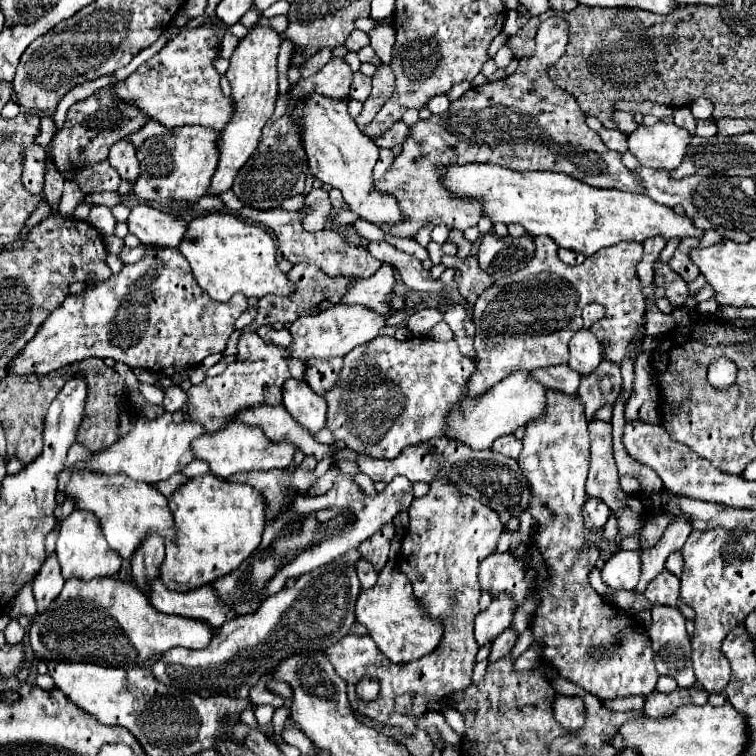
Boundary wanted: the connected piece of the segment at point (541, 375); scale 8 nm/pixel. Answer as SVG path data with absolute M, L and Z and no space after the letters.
M555 365L555 367L535 369L535 371L531 371L531 377L535 381L543 383L545 387L559 389L567 395L577 395L577 389L579 389L579 383L581 383L581 375L573 373L573 369L569 369L569 365Z

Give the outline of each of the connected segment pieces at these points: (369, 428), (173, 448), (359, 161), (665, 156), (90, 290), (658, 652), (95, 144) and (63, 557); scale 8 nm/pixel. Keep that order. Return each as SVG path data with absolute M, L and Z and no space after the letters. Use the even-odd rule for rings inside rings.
M417 335L407 341L399 341L395 337L375 337L363 345L357 345L343 357L343 369L339 379L331 391L325 393L327 401L327 427L331 429L337 441L343 441L347 449L355 453L369 451L371 457L377 459L393 459L405 447L429 441L433 437L443 435L445 413L457 403L457 399L465 397L467 381L475 373L475 361L461 355L455 341L433 341L431 337Z
M163 413L157 419L145 419L139 417L133 425L131 431L115 441L109 449L101 449L97 451L89 461L85 463L75 463L75 467L63 469L59 473L59 491L65 489L65 485L69 483L71 473L75 471L91 471L91 473L101 473L101 475L127 475L131 479L137 481L147 481L147 483L159 483L167 477L171 477L177 471L183 471L193 459L193 451L191 451L191 441L201 437L205 433L203 425L197 425L193 421L181 421L181 423L173 423L171 413Z
M311 97L301 105L301 121L305 121L305 151L309 157L311 173L343 193L345 203L353 213L365 221L383 227L383 225L401 225L405 221L399 203L393 195L377 191L373 179L373 167L379 157L379 147L364 135L353 117L347 111L347 101L329 101L325 97ZM357 165L363 165L365 171L357 171Z
M659 121L651 127L637 127L627 137L627 147L643 167L675 169L681 159L685 159L689 141L691 137L685 133L685 129L677 127L675 123Z
M151 247L135 265L123 265L119 273L111 273L111 277L107 277L105 281L87 285L87 289L79 295L69 295L61 309L53 311L49 315L49 321L41 325L37 337L29 341L25 353L21 353L21 357L17 357L17 361L9 367L9 373L47 375L87 357L113 357L115 361L127 363L131 369L145 367L153 369L153 373L157 375L173 377L197 367L211 353L223 353L229 335L233 333L235 319L245 311L245 297L233 297L227 303L213 301L197 285L189 263L179 249Z
M655 605L651 609L653 615L653 623L651 627L647 627L651 645L653 645L653 653L655 653L655 665L657 665L657 673L659 675L669 675L673 679L677 679L679 687L689 687L695 685L695 677L693 677L693 667L689 661L689 653L691 653L691 643L685 631L685 615L681 613L679 607L669 607L669 605Z
M103 89L101 93L75 103L69 109L63 127L51 139L53 145L49 149L49 157L53 159L53 165L63 179L73 179L87 165L105 161L109 145L113 145L113 141L129 137L137 129L141 129L141 125L145 125L145 117L141 117L135 109L129 109L129 105L117 105L117 101L113 101L107 91L109 89Z
M83 509L73 511L67 519L63 519L55 553L61 563L61 571L65 579L77 577L83 581L91 581L95 577L113 577L121 567L121 557L117 555L117 551L113 551L107 545L97 517L91 511L83 511Z

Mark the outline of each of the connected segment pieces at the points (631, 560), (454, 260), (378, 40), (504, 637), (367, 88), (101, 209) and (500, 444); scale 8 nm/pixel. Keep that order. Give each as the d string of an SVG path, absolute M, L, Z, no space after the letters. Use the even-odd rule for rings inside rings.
M619 551L605 561L601 569L603 583L613 591L631 591L641 575L639 551Z
M444 255L442 264L447 268L459 269L459 279L457 279L457 287L459 293L469 301L475 303L477 297L481 295L481 291L485 291L495 279L491 275L487 275L477 261L477 255L469 255L465 259L460 259L456 255Z
M381 25L369 33L371 37L371 47L375 49L377 57L381 59L383 65L391 65L391 55L393 55L393 43L395 43L395 29Z
M513 627L505 629L505 631L493 641L489 661L497 661L497 659L501 659L505 653L509 653L509 651L513 649L515 641L517 641L517 633L515 633L515 629L513 629Z
M355 73L353 75L353 89L351 89L351 97L357 101L365 101L371 93L371 77L365 77L363 73Z
M93 205L87 221L91 225L95 225L105 237L113 235L113 229L115 229L115 223L117 223L115 217L113 217L113 213L111 213L111 209L105 207L105 205Z
M505 435L505 437L499 437L495 443L493 443L493 451L497 453L503 453L507 457L513 457L517 459L519 453L521 453L521 441L515 439L515 435Z

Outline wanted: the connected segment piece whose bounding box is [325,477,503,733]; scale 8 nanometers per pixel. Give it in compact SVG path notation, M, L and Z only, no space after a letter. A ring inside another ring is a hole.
M437 477L437 485L431 485L425 497L414 498L407 513L409 531L403 539L397 565L399 571L409 577L415 595L423 601L429 613L433 617L443 617L445 635L439 647L419 661L395 665L383 659L383 653L373 645L371 637L347 635L325 649L325 655L335 667L335 673L347 681L353 709L383 725L401 725L411 733L417 719L427 711L433 699L443 699L447 693L461 691L471 683L479 651L479 643L473 635L473 621L481 611L477 569L485 557L497 551L497 539L503 531L503 523L491 507L457 493L457 489L449 489L449 485L445 485L445 477ZM363 677L379 681L381 689L377 699L363 701L357 697L355 685Z

